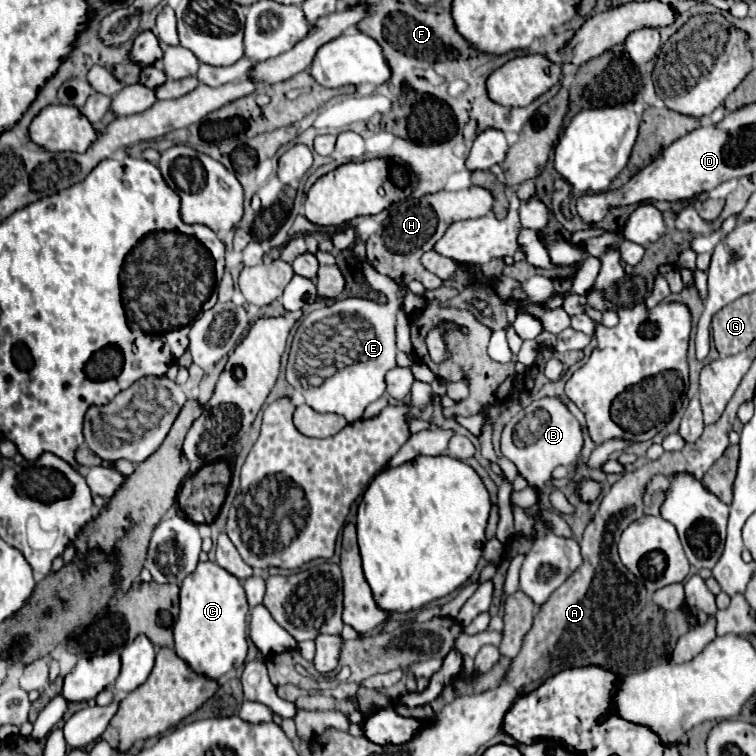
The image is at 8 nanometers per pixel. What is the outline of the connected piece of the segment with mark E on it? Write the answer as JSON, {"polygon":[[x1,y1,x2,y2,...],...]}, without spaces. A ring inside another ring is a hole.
{"polygon":[[346,298,340,302,334,302,332,306,322,306,318,310,312,310,304,322,298,326,290,358,286,366,286,380,302,392,306,404,314,408,316,412,330,412,344,416,350,424,360,420,366,406,378,400,386,392,384,376,388,370,396,366,396,340,394,340,394,326,396,326,396,310,394,304,378,304,372,300,362,298]]}

